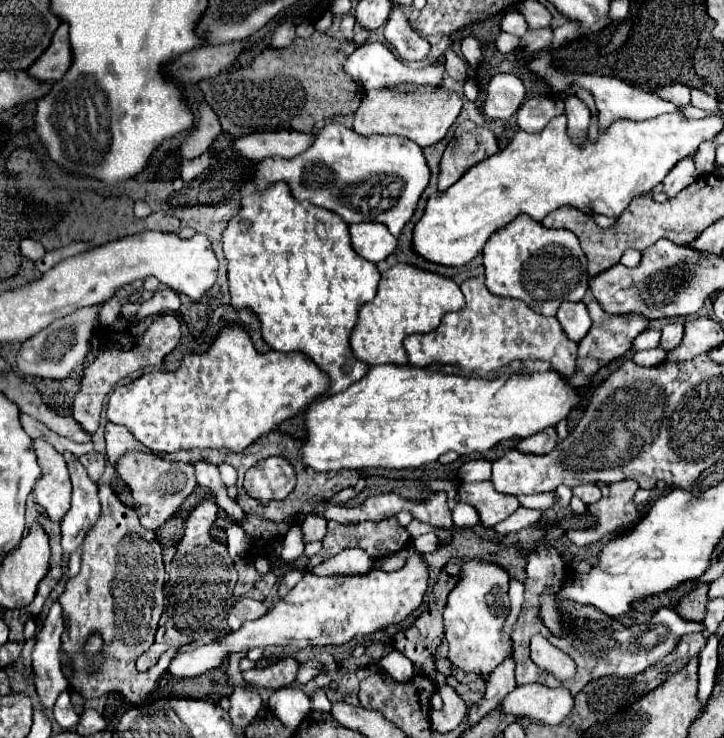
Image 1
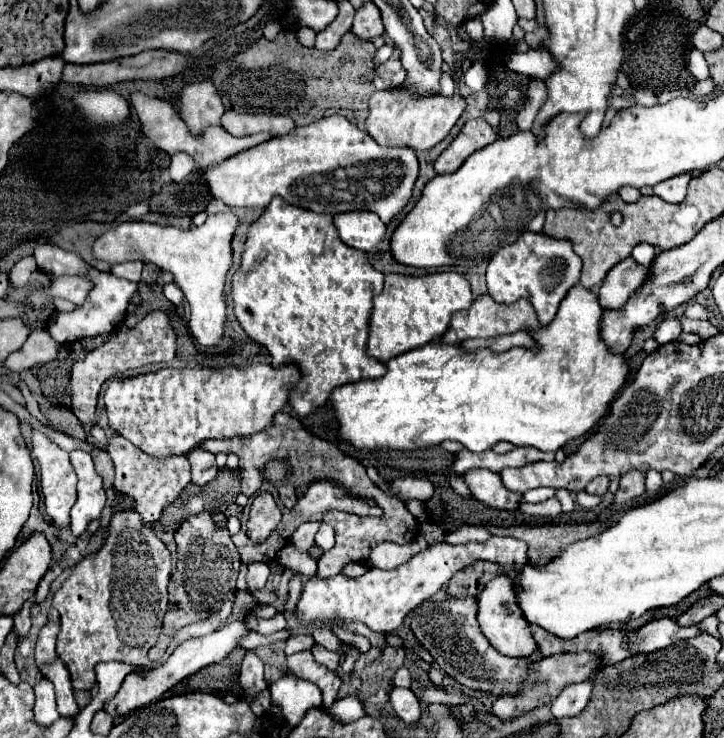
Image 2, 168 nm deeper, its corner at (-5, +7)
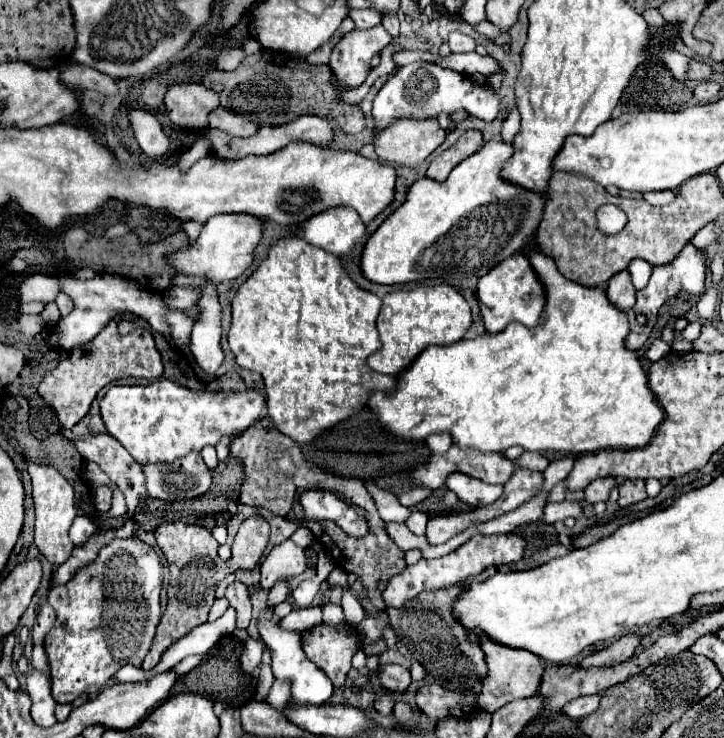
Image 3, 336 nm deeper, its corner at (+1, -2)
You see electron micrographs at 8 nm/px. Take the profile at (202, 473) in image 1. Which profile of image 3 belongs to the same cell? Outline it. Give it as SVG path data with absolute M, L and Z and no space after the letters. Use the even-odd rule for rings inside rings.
M189 453L175 463L163 463L159 467L147 465L143 473L147 477L149 495L155 499L193 499L207 493L211 487L211 471L197 453Z

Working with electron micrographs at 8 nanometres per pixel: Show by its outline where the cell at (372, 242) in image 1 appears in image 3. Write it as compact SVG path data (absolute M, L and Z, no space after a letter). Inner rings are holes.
M349 207L329 209L317 217L311 217L299 227L303 227L303 237L311 245L333 255L345 255L353 251L367 231L361 217Z

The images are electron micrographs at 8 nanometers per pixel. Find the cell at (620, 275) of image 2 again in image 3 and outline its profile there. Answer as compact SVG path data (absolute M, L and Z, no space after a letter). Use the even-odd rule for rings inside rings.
M621 271L621 273L613 275L607 283L607 289L605 289L611 303L624 312L628 312L635 305L636 292L637 290L633 286L627 271Z

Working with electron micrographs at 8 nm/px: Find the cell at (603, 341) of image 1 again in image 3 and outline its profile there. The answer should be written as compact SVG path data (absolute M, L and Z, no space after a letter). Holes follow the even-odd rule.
M691 241L683 247L683 251L667 265L657 265L653 267L653 273L651 273L651 279L647 283L647 287L643 287L641 291L637 291L637 303L635 307L627 313L627 319L629 319L629 325L631 325L631 331L625 339L625 347L631 349L631 351L637 351L645 345L655 321L657 321L657 313L661 309L661 305L679 295L683 289L689 293L689 295L703 295L705 291L705 273L707 273L707 255L703 249L695 247Z

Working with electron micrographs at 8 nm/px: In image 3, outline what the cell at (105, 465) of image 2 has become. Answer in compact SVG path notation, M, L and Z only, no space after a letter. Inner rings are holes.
M107 485L93 489L93 505L97 511L107 511L111 507L111 489Z

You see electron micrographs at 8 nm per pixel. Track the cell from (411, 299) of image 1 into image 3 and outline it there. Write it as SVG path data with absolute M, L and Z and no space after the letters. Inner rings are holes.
M423 285L411 291L395 291L382 299L377 317L381 349L369 355L367 365L377 373L397 375L413 363L413 359L429 345L451 345L467 333L471 325L471 309L465 297L451 285Z

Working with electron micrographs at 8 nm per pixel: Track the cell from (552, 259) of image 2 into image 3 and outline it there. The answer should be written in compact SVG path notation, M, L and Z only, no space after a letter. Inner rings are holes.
M517 253L517 255L511 255L509 259L503 259L499 265L493 267L493 271L489 271L479 279L477 299L483 313L485 329L489 333L499 333L511 321L521 321L527 327L535 327L541 319L547 291L541 279L537 277L535 269L531 267L529 257L525 253Z

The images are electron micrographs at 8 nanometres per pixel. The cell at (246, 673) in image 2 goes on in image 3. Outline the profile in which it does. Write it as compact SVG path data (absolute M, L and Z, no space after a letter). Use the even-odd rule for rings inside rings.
M255 639L245 641L245 647L243 647L243 653L241 653L241 659L239 659L243 673L251 675L253 669L259 667L259 663L261 663L261 653L263 653L263 647L261 647Z

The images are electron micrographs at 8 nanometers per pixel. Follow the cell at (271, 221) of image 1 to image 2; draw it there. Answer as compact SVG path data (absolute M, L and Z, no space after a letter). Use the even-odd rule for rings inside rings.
M273 198L271 204L267 206L267 210L263 212L263 216L255 224L251 224L251 228L249 228L249 236L247 236L247 244L245 244L245 252L243 252L243 262L241 262L241 268L235 272L231 284L233 284L233 302L235 302L233 312L235 312L235 318L239 320L239 324L243 326L245 334L253 342L257 342L257 344L267 348L273 366L295 364L301 370L299 382L289 392L289 408L295 410L295 414L299 418L305 418L313 410L325 406L329 402L329 398L331 398L331 390L333 388L349 384L349 382L357 382L357 380L379 378L379 376L385 374L385 364L367 354L367 338L369 338L369 320L371 320L371 310L373 310L373 296L383 290L383 274L377 272L369 264L369 260L365 258L365 254L361 250L349 248L349 246L345 246L341 242L341 238L339 238L339 234L337 234L337 230L333 226L333 218L329 214L315 214L311 210L289 206L281 198Z

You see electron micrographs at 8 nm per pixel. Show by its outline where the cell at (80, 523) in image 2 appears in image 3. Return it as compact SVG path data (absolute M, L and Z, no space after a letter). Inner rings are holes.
M75 517L71 529L69 529L69 537L75 545L83 545L87 541L87 537L95 533L95 525L89 517Z

